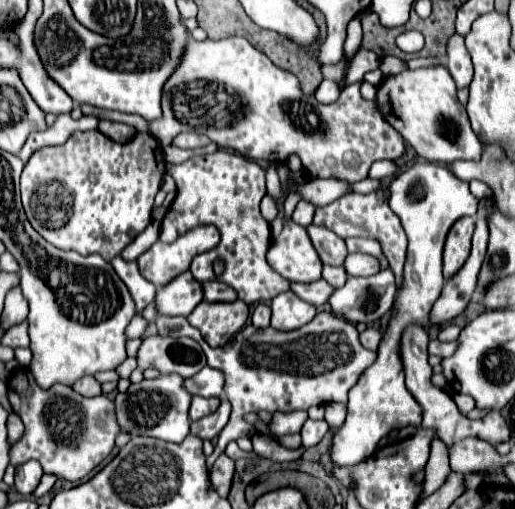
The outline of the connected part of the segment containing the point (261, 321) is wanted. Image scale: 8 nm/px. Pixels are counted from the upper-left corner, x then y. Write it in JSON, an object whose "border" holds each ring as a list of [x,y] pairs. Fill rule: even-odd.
{"border":[[[258,304],[258,306],[254,308],[252,324],[254,324],[256,328],[268,328],[268,326],[270,326],[270,306],[268,306],[268,304]]]}

